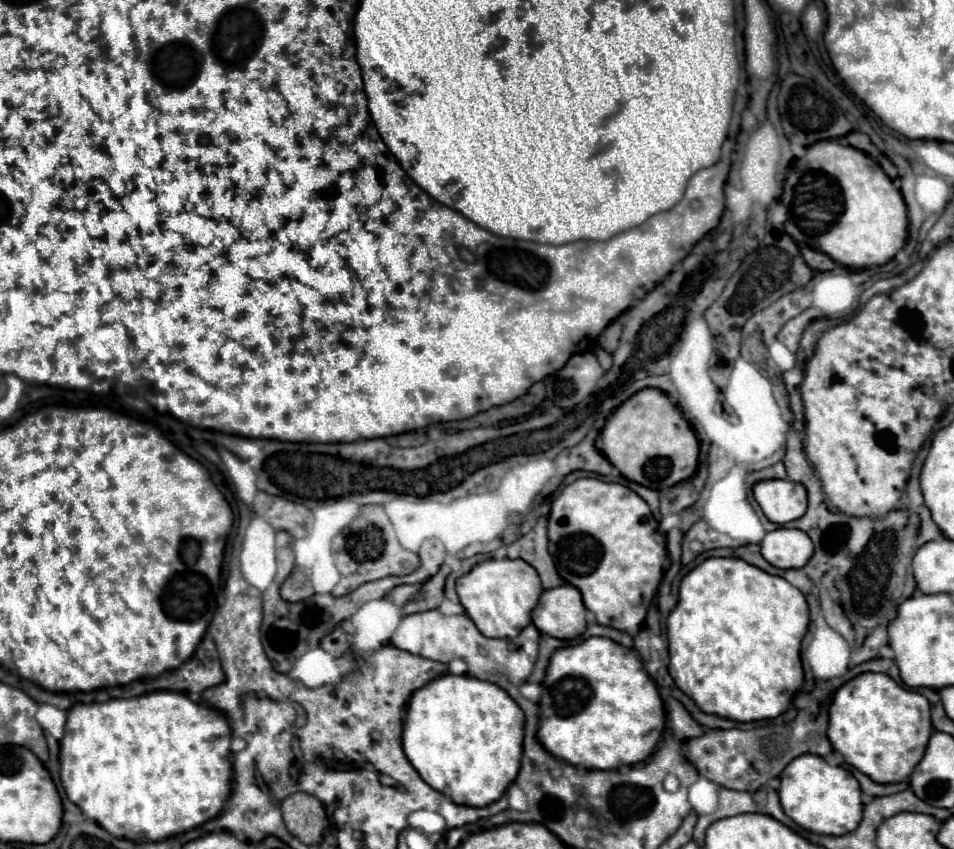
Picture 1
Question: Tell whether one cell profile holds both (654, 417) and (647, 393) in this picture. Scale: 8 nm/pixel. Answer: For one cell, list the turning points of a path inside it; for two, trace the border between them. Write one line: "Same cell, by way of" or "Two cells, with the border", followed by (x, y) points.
Same cell, by way of (648, 405)

